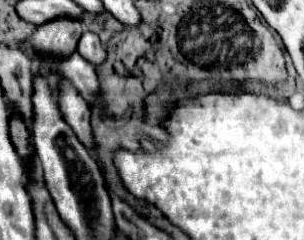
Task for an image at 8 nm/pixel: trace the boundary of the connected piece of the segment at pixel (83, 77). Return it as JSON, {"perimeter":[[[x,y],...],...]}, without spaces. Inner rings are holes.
{"perimeter":[[[74,53],[72,57],[68,57],[68,61],[64,61],[60,69],[62,69],[60,73],[64,73],[64,79],[72,81],[72,85],[86,99],[86,103],[94,107],[100,97],[100,83],[94,65],[90,65],[78,53]]]}

